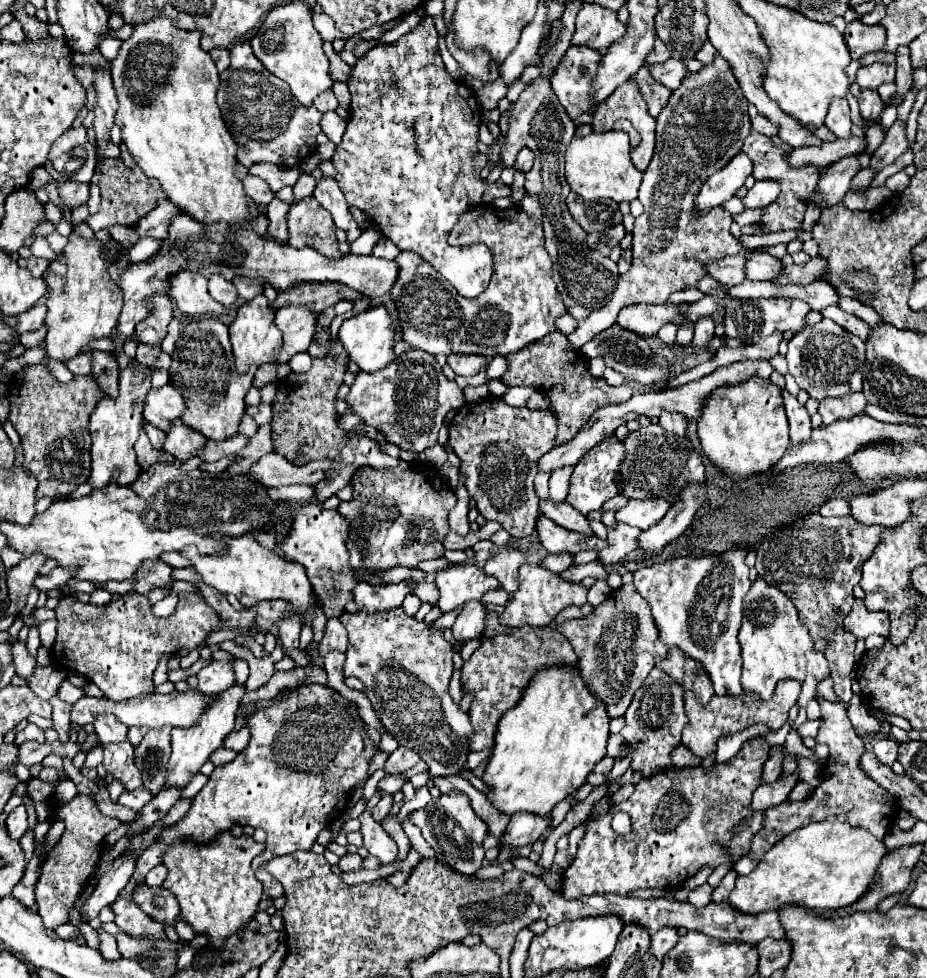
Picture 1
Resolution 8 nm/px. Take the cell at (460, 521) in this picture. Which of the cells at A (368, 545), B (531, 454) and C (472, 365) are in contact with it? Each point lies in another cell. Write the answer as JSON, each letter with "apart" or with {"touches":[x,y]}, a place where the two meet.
{"A":{"touches":[450,509]},"B":{"touches":[465,486]},"C":"apart"}

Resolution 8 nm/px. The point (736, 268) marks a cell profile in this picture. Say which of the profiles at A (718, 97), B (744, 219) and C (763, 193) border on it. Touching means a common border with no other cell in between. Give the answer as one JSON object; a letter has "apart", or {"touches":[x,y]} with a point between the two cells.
{"A":{"touches":[720,258]},"B":"apart","C":"apart"}

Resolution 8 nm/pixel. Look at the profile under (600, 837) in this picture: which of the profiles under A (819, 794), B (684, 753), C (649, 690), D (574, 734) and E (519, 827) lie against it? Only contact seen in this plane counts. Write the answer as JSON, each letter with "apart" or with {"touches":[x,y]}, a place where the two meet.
{"A":{"touches":[750,837]},"B":{"touches":[687,767]},"C":{"touches":[658,773]},"D":"apart","E":"apart"}

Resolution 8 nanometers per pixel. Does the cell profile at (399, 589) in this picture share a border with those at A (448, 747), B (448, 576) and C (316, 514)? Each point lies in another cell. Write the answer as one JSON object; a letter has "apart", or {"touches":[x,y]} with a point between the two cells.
{"A":{"touches":[378,614]},"B":"apart","C":{"touches":[353,592]}}

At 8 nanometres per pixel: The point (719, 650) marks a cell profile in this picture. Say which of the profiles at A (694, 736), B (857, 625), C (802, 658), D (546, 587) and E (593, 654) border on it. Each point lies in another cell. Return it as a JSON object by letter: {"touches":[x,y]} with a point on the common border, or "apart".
{"A":{"touches":[729,695]},"B":"apart","C":{"touches":[739,642]},"D":"apart","E":{"touches":[651,615]}}

